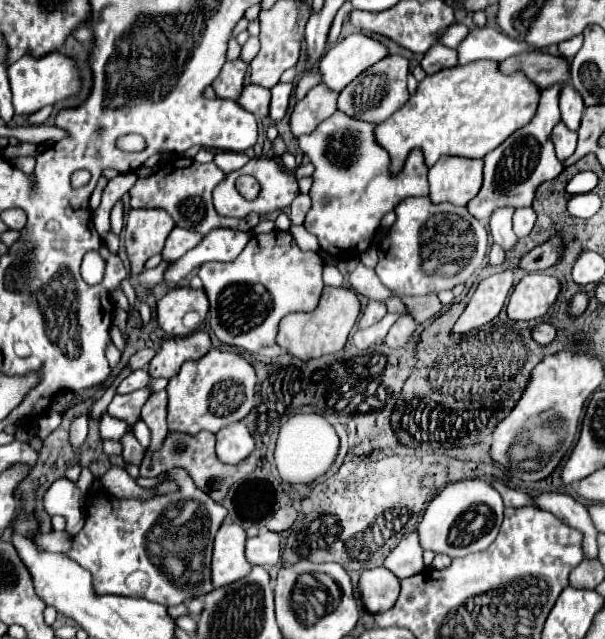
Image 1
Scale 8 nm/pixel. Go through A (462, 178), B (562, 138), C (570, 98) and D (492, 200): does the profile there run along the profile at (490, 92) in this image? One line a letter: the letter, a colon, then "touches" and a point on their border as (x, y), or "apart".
A: touches (455, 155)
B: apart
C: apart
D: touches (519, 128)

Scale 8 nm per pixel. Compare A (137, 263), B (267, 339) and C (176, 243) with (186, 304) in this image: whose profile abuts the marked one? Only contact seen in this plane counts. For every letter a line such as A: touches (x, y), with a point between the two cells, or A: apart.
A: apart
B: touches (208, 302)
C: apart

